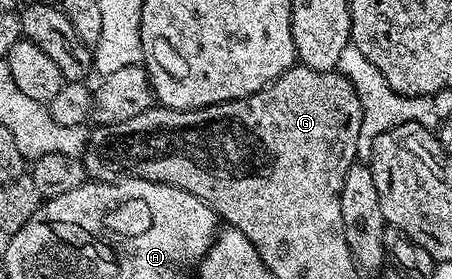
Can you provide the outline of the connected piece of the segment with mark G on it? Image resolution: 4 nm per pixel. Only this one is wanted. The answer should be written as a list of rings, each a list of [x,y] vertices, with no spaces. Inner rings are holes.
[[[297,64],[292,68],[285,71],[279,77],[272,79],[263,89],[255,91],[253,94],[248,94],[246,98],[232,98],[230,102],[216,102],[213,106],[205,106],[202,110],[169,110],[166,106],[160,104],[154,105],[152,108],[139,112],[139,116],[131,116],[131,120],[123,120],[119,124],[111,124],[110,126],[97,126],[96,128],[90,129],[88,131],[85,148],[83,151],[83,159],[85,158],[85,170],[90,179],[95,182],[120,182],[123,178],[138,178],[139,180],[145,180],[147,182],[162,182],[164,186],[174,186],[179,188],[183,192],[191,192],[191,196],[195,196],[199,200],[203,200],[203,204],[207,204],[213,209],[214,215],[218,219],[221,218],[228,224],[232,229],[243,232],[244,235],[251,234],[251,232],[275,232],[273,236],[281,236],[281,230],[327,230],[329,226],[329,213],[334,210],[335,202],[335,178],[333,182],[333,173],[337,170],[337,165],[341,162],[341,141],[345,138],[345,129],[349,126],[349,117],[353,114],[353,98],[355,102],[355,91],[353,88],[353,83],[349,81],[348,78],[342,76],[337,72],[330,72],[327,70],[312,70],[306,66]],[[267,154],[271,154],[271,167],[267,170],[259,173],[259,170],[263,170],[267,166]]]

